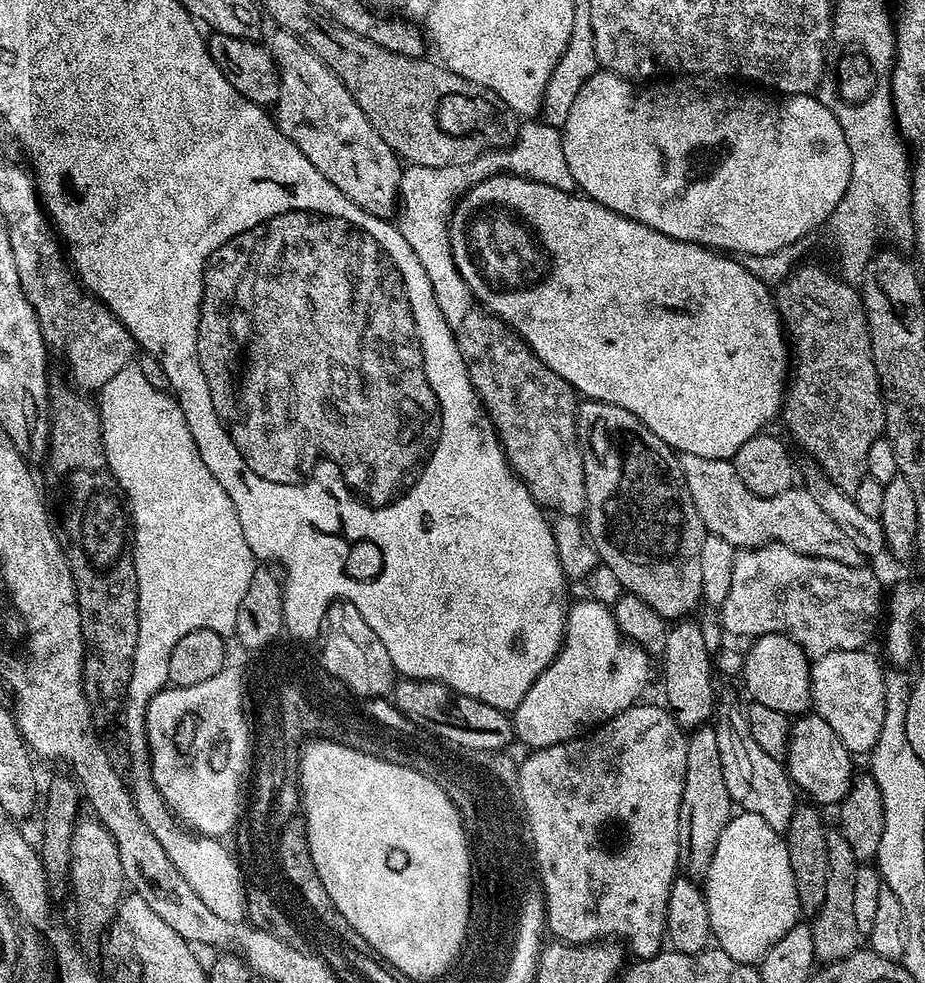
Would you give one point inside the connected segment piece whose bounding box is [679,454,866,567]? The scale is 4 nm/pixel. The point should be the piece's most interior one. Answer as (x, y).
(728, 509)

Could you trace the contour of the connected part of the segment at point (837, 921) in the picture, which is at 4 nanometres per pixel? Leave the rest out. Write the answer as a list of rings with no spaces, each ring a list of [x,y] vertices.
[[[839,830],[829,831],[826,838],[826,898],[822,898],[822,906],[811,917],[810,923],[814,934],[814,954],[817,961],[835,962],[845,960],[861,947],[862,937],[858,930],[858,922],[854,922],[854,874],[858,862],[854,858],[854,850],[850,850],[850,842]]]

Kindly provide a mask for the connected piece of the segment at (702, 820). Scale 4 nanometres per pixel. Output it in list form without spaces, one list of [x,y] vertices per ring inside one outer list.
[[[701,726],[688,736],[686,750],[686,782],[682,790],[682,802],[678,814],[678,862],[679,871],[689,878],[704,878],[714,858],[718,838],[726,830],[734,815],[730,790],[726,790],[726,778],[722,778],[722,762],[718,758],[718,738],[715,727]]]

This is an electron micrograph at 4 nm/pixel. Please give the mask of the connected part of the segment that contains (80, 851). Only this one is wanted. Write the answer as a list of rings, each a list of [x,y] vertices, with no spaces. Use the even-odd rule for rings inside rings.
[[[95,818],[77,819],[72,835],[72,867],[70,881],[72,880],[72,896],[76,899],[76,928],[84,940],[96,940],[105,935],[104,927],[117,919],[117,909],[126,892],[126,881],[122,870],[122,858],[118,858],[118,846],[100,821]]]

